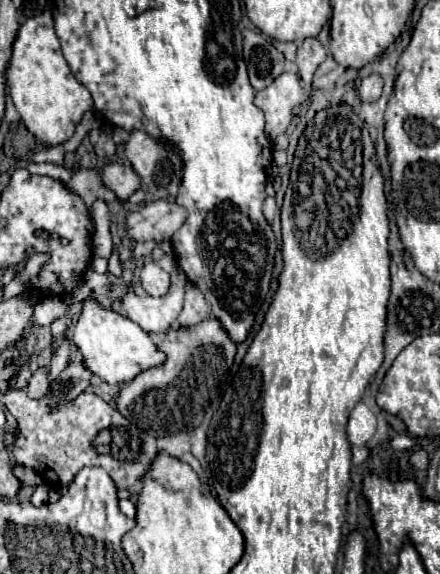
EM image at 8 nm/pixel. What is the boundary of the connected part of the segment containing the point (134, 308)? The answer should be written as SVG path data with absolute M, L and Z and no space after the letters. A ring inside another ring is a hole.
M130 263L123 267L122 278L127 286L125 297L121 301L123 315L135 323L139 323L147 333L161 333L167 331L183 307L183 289L187 285L187 277L179 267L173 269L173 285L167 295L151 297L151 295L137 295L131 288L133 274Z

